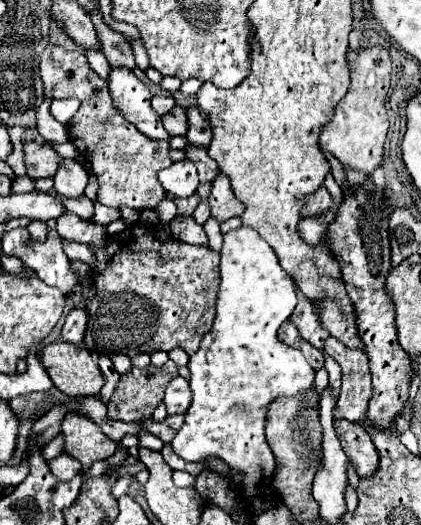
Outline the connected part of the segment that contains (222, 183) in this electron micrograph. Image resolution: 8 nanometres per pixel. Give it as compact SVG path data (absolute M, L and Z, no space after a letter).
M222 171L216 175L214 183L212 183L212 193L210 193L210 207L212 207L212 217L216 217L220 223L242 215L244 205L234 197L232 189L230 189L230 181L228 175L224 175Z

